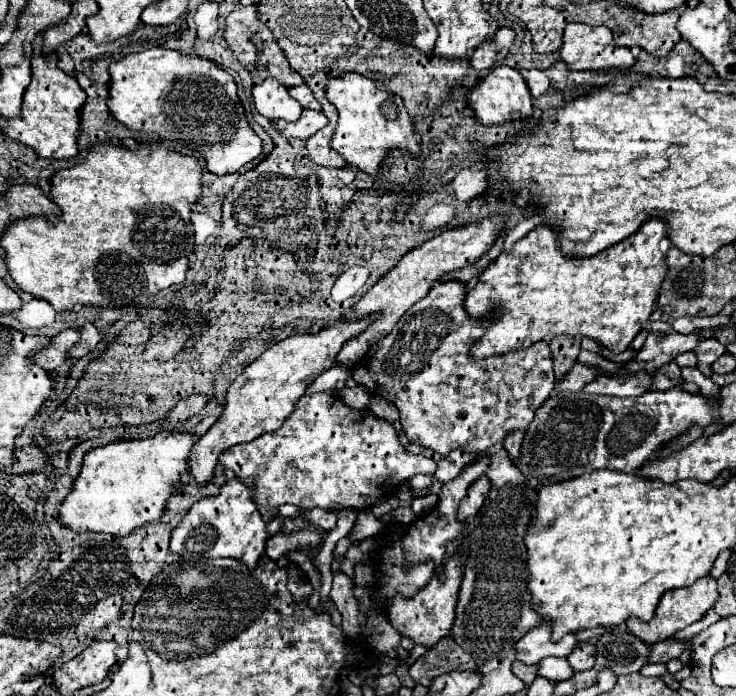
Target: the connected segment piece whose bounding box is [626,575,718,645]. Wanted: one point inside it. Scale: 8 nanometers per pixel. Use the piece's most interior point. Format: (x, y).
(678, 607)

